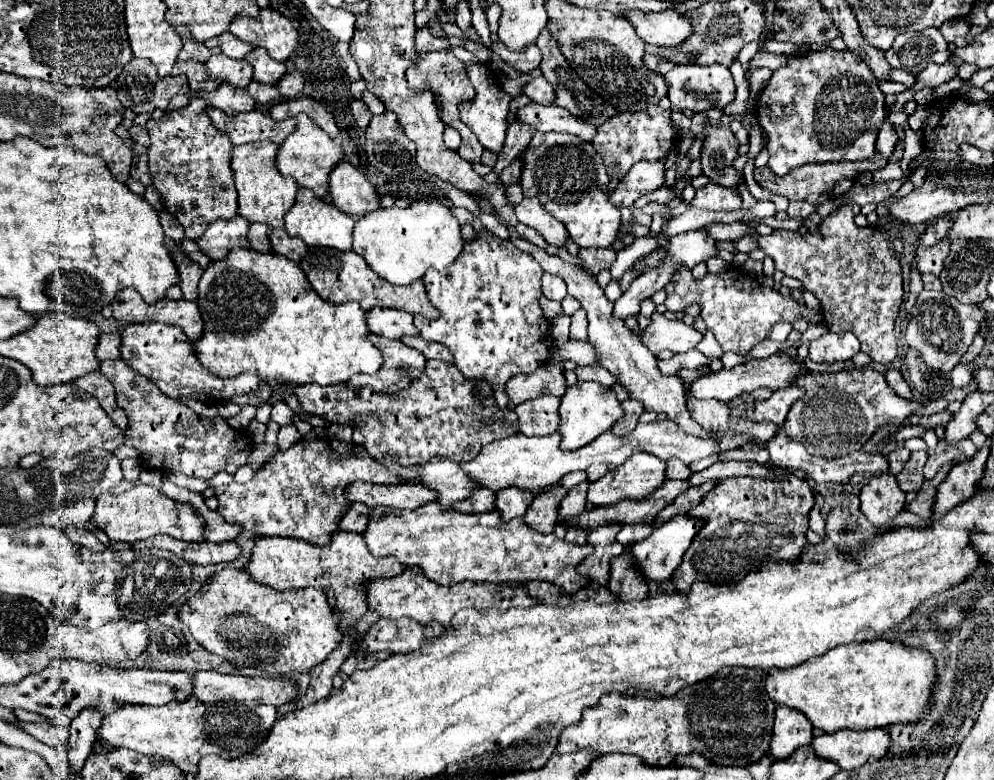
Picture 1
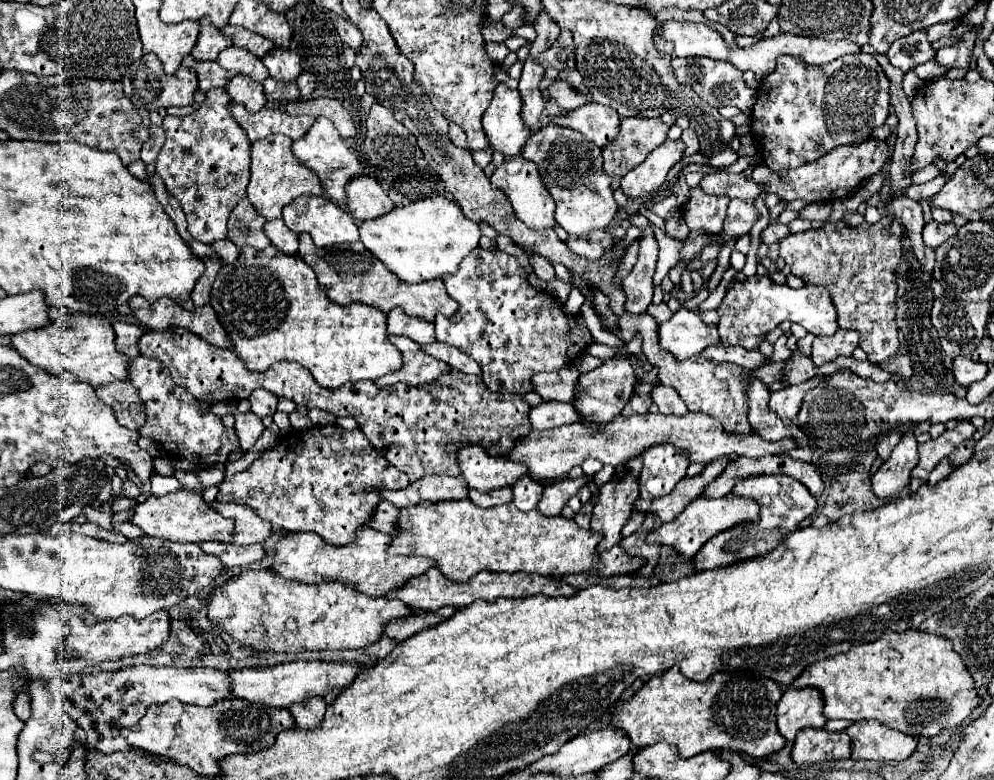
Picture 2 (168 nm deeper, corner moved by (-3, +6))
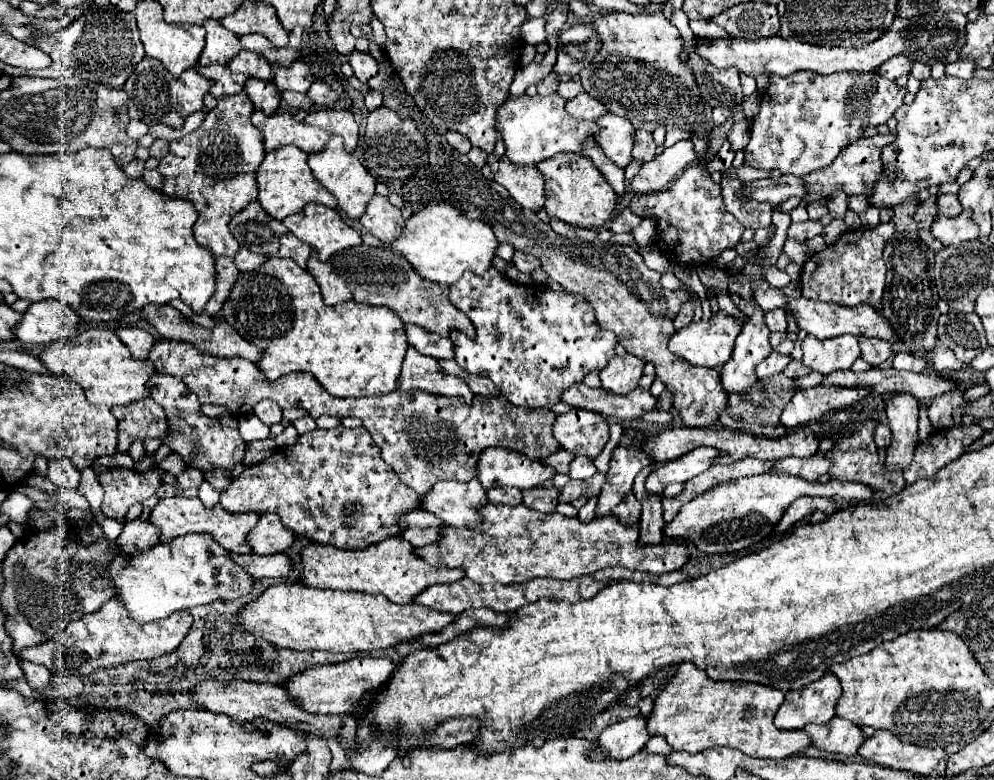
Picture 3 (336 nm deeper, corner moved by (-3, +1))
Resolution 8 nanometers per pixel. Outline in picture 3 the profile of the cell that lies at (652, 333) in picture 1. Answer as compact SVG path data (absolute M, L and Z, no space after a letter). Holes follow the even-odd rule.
M719 310L719 312L713 314L711 320L693 322L693 324L685 326L683 330L675 332L673 338L669 340L669 348L671 348L673 354L689 360L695 366L707 366L707 368L717 368L719 370L731 358L733 344L735 344L735 338L739 336L739 332L741 332L741 320L737 320L729 314L725 314L723 310Z

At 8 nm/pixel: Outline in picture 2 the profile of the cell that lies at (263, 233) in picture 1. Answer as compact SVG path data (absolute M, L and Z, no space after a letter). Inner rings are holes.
M283 219L267 221L265 223L265 235L271 239L271 243L287 253L287 255L297 255L297 235L283 223Z

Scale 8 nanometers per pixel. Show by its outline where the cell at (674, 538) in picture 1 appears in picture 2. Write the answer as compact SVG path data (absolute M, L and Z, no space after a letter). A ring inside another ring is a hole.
M733 495L721 497L721 499L705 499L699 497L695 501L691 501L673 521L663 523L659 529L651 531L647 535L647 543L651 545L667 545L671 549L675 549L683 559L693 559L693 555L703 547L703 543L707 539L711 539L715 533L725 531L729 527L733 527L735 523L741 521L757 521L759 517L759 505L753 499L739 499Z

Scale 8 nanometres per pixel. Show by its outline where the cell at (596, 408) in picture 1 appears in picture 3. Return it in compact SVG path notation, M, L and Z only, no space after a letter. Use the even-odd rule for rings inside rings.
M625 354L613 356L601 370L601 386L615 394L627 394L639 386L645 360Z

